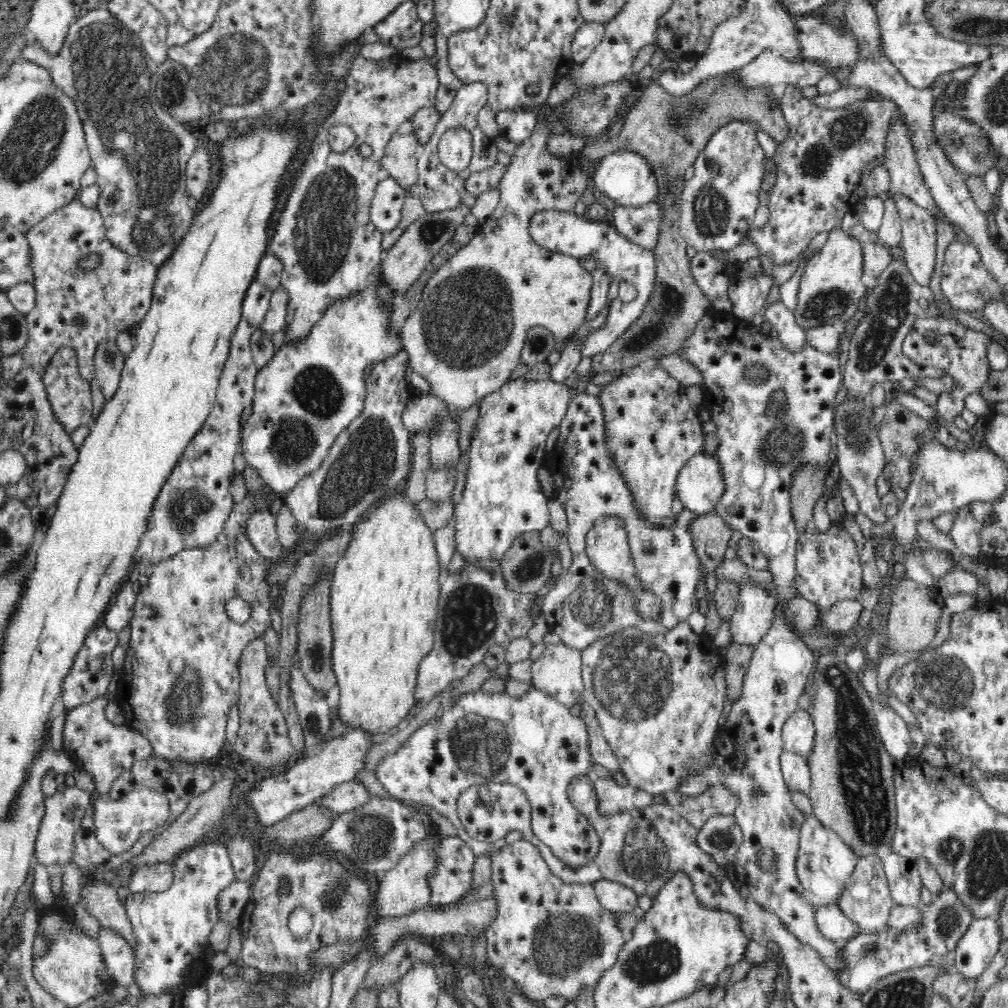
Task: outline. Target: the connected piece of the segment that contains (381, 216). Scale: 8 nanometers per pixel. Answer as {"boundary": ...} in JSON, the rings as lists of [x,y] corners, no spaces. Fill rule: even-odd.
{"boundary":[[[391,176],[378,182],[370,204],[370,220],[379,231],[390,232],[398,227],[405,190]]]}

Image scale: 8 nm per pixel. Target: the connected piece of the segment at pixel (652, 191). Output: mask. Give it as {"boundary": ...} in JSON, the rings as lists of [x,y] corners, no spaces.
{"boundary":[[[618,149],[612,154],[606,155],[594,168],[594,186],[598,193],[605,192],[612,200],[620,206],[641,208],[646,204],[654,203],[659,196],[657,175],[653,171],[650,162],[640,153]]]}

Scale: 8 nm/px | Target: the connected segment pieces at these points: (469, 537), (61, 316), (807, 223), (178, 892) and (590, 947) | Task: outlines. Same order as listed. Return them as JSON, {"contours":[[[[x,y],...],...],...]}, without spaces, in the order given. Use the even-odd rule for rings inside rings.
{"contours":[[[[516,378],[506,382],[490,396],[478,399],[479,416],[471,437],[469,463],[462,499],[455,506],[453,514],[455,525],[456,550],[466,563],[472,560],[489,558],[501,560],[503,554],[514,544],[514,539],[528,531],[541,531],[549,525],[549,497],[542,492],[537,479],[545,458],[545,444],[548,435],[558,427],[566,414],[571,401],[570,390],[565,384],[546,380],[527,380]]],[[[73,200],[70,204],[50,212],[25,233],[31,251],[29,265],[33,273],[36,298],[34,310],[25,315],[27,342],[22,352],[25,366],[43,372],[51,356],[59,348],[73,348],[76,351],[80,375],[83,380],[90,383],[95,378],[94,356],[98,346],[105,341],[116,340],[122,332],[129,332],[134,325],[140,324],[149,312],[153,302],[153,287],[158,266],[146,257],[130,256],[113,246],[112,241],[106,237],[105,230],[103,216],[97,208],[90,208],[83,205],[80,200]],[[91,255],[99,256],[97,267],[93,271],[82,271],[78,264]],[[77,317],[86,319],[83,327],[73,322]]],[[[792,83],[786,84],[780,99],[781,112],[786,119],[788,130],[786,138],[777,146],[773,156],[776,163],[776,180],[769,193],[770,216],[762,228],[750,228],[748,234],[754,241],[756,256],[768,257],[771,266],[798,259],[814,236],[818,236],[820,232],[829,233],[841,228],[842,218],[852,211],[862,198],[862,195],[859,195],[858,183],[865,166],[875,159],[879,160],[878,165],[883,164],[886,133],[891,120],[902,116],[902,122],[907,125],[900,107],[873,91],[870,98],[840,109],[821,109],[812,99],[802,95],[802,89]]],[[[207,842],[206,845],[202,847],[193,847],[192,849],[186,850],[184,853],[177,856],[172,862],[173,868],[173,881],[168,890],[164,892],[158,893],[138,893],[138,892],[130,892],[124,904],[124,908],[126,909],[126,914],[128,915],[128,919],[130,919],[130,923],[132,923],[132,927],[134,930],[134,935],[136,938],[136,950],[135,953],[135,964],[134,964],[134,982],[136,981],[138,986],[140,987],[143,995],[140,997],[145,997],[146,995],[159,995],[160,993],[174,993],[176,995],[181,995],[180,990],[184,990],[187,986],[186,980],[190,980],[193,983],[194,979],[194,969],[192,965],[200,964],[202,962],[202,958],[204,958],[204,954],[202,951],[208,948],[209,935],[212,931],[212,928],[215,924],[217,924],[220,920],[220,916],[218,916],[217,909],[217,894],[223,889],[226,888],[229,884],[232,884],[235,881],[234,878],[234,870],[233,865],[231,864],[231,859],[229,858],[228,852],[226,848],[222,847],[222,845],[216,844],[216,842]]],[[[522,839],[512,842],[512,844],[505,845],[491,856],[491,860],[491,880],[494,886],[492,896],[496,897],[496,900],[498,900],[498,914],[496,914],[497,918],[494,920],[494,923],[487,930],[486,954],[489,964],[494,964],[494,966],[500,968],[499,972],[502,972],[501,974],[506,977],[507,980],[512,978],[517,990],[524,993],[531,1001],[543,1001],[548,997],[563,996],[567,998],[568,1002],[573,1002],[580,992],[584,992],[584,988],[594,991],[594,986],[596,986],[598,980],[600,980],[602,972],[614,966],[616,958],[618,958],[618,954],[620,954],[622,946],[624,946],[626,942],[618,927],[618,914],[612,914],[599,903],[593,884],[568,884],[552,873],[548,864],[544,861],[544,858],[542,858],[539,849],[533,846],[531,841]]]]}

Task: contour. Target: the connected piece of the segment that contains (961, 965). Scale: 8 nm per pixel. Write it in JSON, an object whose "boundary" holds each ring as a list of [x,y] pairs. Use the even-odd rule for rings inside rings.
{"boundary":[[[974,919],[966,934],[958,940],[954,955],[951,957],[952,970],[962,973],[968,979],[977,979],[988,968],[993,956],[1002,942],[1000,926],[994,919]]]}

